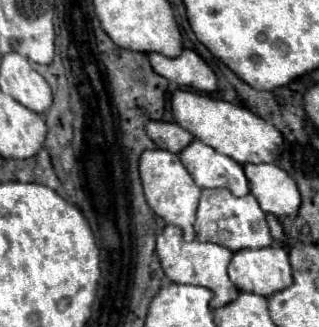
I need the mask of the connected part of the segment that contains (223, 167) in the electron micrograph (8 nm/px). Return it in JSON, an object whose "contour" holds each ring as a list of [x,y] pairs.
{"contour":[[[198,139],[180,153],[180,159],[198,187],[228,187],[236,197],[250,193],[242,165]]]}

